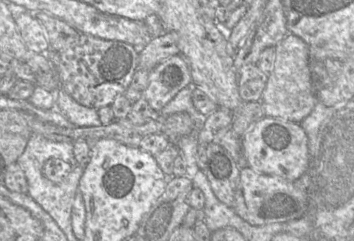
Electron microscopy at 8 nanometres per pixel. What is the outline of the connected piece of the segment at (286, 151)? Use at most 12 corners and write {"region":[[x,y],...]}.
{"region":[[264,116],[241,138],[256,172],[296,181],[308,170],[299,123]]}

